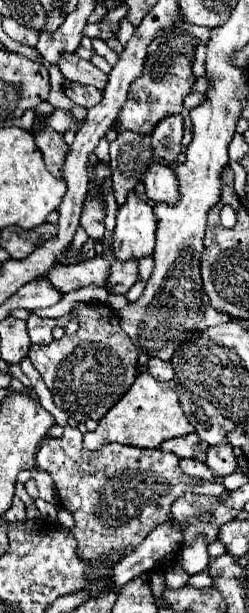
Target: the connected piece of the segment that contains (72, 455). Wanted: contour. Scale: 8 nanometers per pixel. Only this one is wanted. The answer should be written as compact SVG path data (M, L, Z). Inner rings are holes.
M70 425L64 427L62 437L58 439L50 437L40 445L36 463L40 469L52 475L60 503L76 519L76 525L70 531L78 539L78 553L84 561L106 557L112 549L122 551L122 555L132 553L156 525L170 519L170 505L174 503L174 499L178 499L178 495L184 495L186 491L212 495L212 497L226 491L224 483L220 481L196 483L192 481L192 477L188 477L188 483L186 483L186 473L180 469L180 459L174 453L164 453L160 449L136 449L136 447L118 445L118 443L110 443L98 451L86 451L82 447L82 433Z

